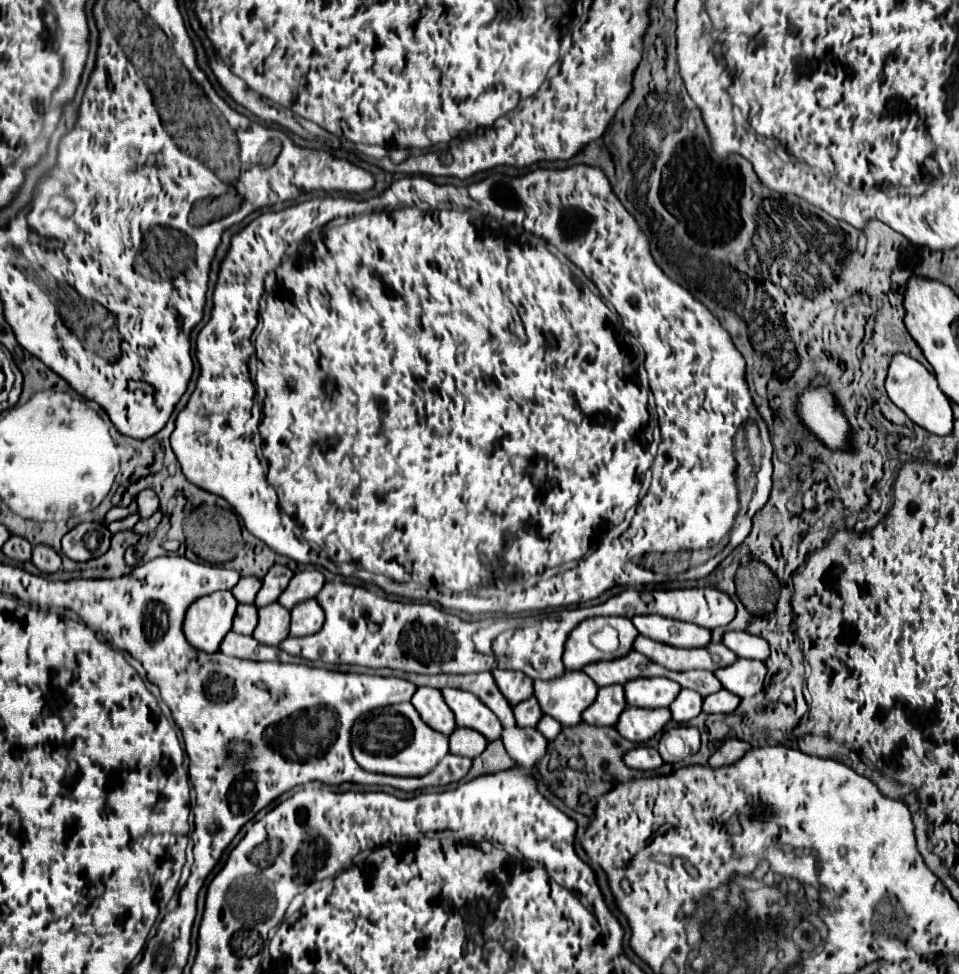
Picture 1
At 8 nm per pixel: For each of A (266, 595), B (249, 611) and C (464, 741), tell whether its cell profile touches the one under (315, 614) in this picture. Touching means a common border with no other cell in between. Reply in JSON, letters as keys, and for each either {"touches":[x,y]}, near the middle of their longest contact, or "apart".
{"A":"apart","B":"apart","C":"apart"}

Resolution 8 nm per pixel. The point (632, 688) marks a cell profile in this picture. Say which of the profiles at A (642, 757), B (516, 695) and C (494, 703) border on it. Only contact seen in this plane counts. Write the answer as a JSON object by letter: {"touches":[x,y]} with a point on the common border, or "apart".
{"A":"apart","B":"apart","C":"apart"}

